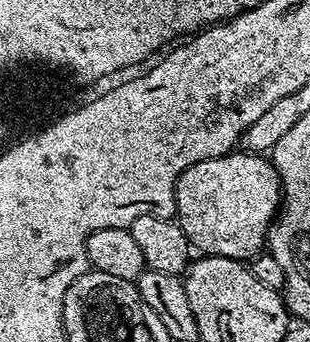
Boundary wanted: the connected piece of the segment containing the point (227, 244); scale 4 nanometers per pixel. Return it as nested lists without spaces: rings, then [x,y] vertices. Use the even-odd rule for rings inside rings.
[[[232,151],[224,157],[205,159],[175,180],[179,226],[203,255],[250,262],[266,246],[267,232],[280,204],[279,172],[266,156],[257,153]]]

